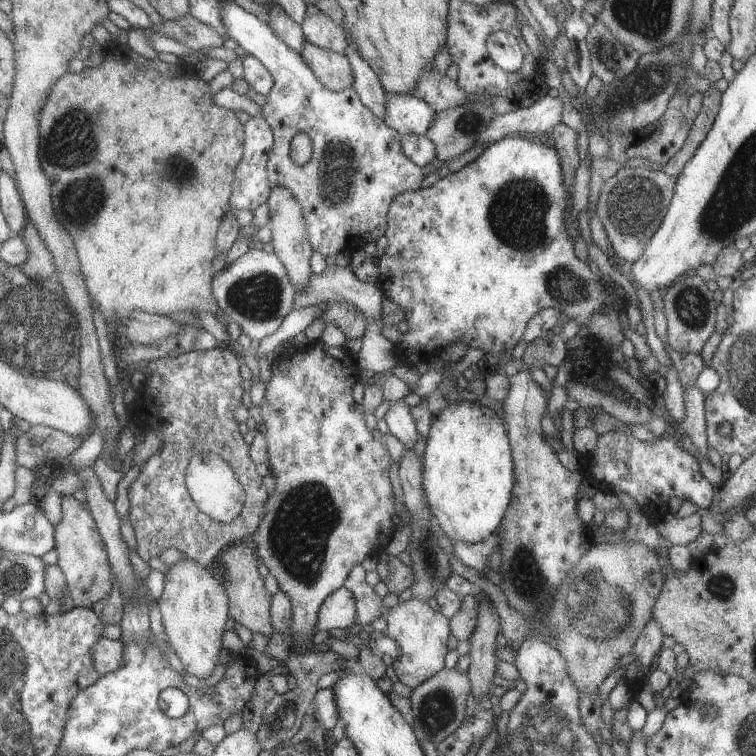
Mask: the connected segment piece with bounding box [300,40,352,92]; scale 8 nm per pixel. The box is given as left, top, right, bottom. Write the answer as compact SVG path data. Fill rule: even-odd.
M305 40L300 57L327 90L341 92L352 86L351 67L343 53L323 50Z

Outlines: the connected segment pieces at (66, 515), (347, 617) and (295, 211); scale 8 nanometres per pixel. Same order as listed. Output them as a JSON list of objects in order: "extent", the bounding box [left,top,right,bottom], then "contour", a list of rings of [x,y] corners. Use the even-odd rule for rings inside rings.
[{"extent":[54,495,113,608],"contour":[[[78,495],[61,496],[61,520],[54,526],[54,549],[58,556],[56,565],[64,574],[67,590],[71,594],[75,607],[91,608],[92,602],[108,596],[113,584],[111,584],[111,567],[108,563],[107,551],[103,539],[97,532],[95,521],[91,518],[90,512],[81,504],[81,498]]]},{"extent":[315,586,355,630],"contour":[[[341,586],[331,592],[320,604],[315,630],[345,629],[355,624],[355,599],[351,592]]]},{"extent":[266,184,312,292],"contour":[[[275,184],[270,187],[270,193],[266,200],[269,209],[269,228],[271,235],[271,244],[273,253],[279,257],[281,264],[287,271],[287,276],[295,290],[303,292],[307,282],[309,282],[309,274],[312,274],[309,264],[312,248],[307,240],[307,232],[305,232],[305,218],[303,218],[303,210],[294,196],[287,188],[283,188],[281,184]]]}]

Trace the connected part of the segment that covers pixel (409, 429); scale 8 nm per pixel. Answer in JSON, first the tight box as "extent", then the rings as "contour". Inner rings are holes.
{"extent":[383,398,418,450],"contour":[[[397,398],[389,403],[389,408],[385,409],[383,418],[389,428],[388,434],[395,436],[407,450],[413,450],[418,434],[413,424],[410,407],[401,398]]]}

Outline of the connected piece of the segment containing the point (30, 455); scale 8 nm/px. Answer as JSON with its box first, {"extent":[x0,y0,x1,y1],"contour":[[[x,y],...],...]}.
{"extent":[14,425,78,470],"contour":[[[30,425],[26,432],[22,432],[15,440],[14,456],[16,466],[34,470],[43,464],[59,464],[61,458],[69,456],[75,446],[78,445],[75,439],[60,430],[45,425]]]}

